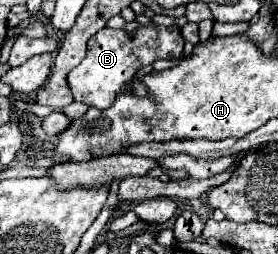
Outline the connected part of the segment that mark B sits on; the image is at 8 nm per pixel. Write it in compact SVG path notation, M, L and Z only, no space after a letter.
M139 26L133 36L127 36L123 30L103 28L87 44L87 54L79 66L75 66L67 80L73 90L75 102L83 102L95 108L109 108L113 98L123 92L135 78L141 66L153 64L155 60L175 60L183 56L183 44L179 26Z

